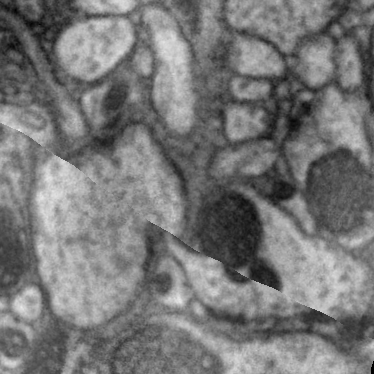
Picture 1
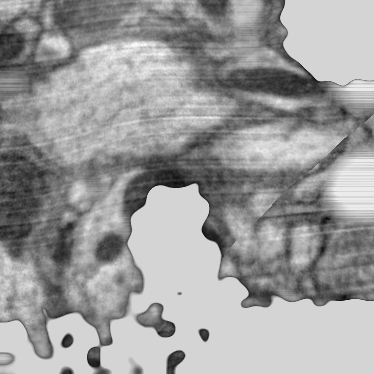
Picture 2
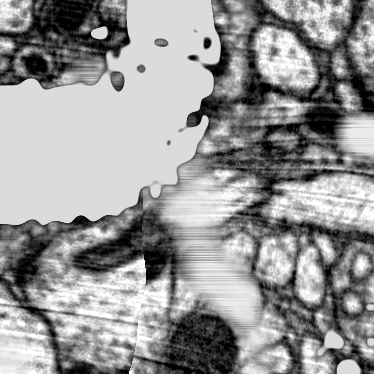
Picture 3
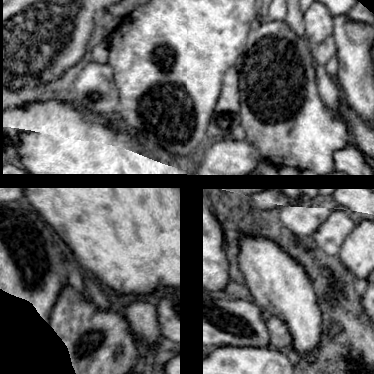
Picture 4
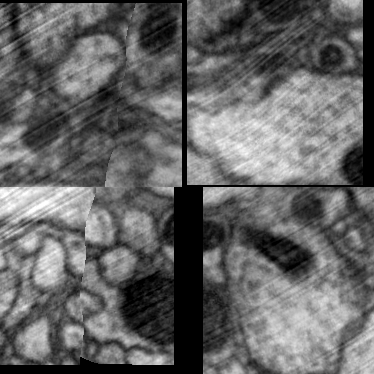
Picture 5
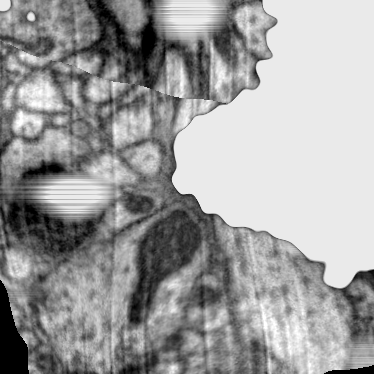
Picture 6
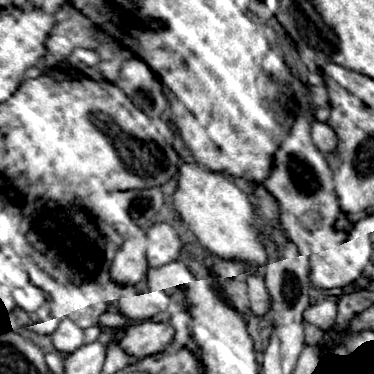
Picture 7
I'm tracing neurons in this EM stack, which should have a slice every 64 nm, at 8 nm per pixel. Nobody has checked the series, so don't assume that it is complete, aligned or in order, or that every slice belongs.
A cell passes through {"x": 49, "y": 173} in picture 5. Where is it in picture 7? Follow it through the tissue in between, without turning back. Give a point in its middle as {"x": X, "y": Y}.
{"x": 256, "y": 290}

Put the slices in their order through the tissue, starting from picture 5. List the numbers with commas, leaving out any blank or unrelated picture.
5, 3, 7, 6, 2, 4, 1

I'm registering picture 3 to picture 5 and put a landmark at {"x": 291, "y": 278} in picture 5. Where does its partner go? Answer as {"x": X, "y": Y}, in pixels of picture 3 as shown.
{"x": 99, "y": 279}

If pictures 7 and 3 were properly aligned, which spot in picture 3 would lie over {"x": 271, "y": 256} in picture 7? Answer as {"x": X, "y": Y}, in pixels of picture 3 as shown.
{"x": 283, "y": 161}

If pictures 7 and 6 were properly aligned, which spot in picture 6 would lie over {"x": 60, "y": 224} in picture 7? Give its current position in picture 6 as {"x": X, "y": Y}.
{"x": 59, "y": 234}

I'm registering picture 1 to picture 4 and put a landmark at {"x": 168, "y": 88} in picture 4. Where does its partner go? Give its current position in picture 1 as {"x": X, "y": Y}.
{"x": 246, "y": 254}

